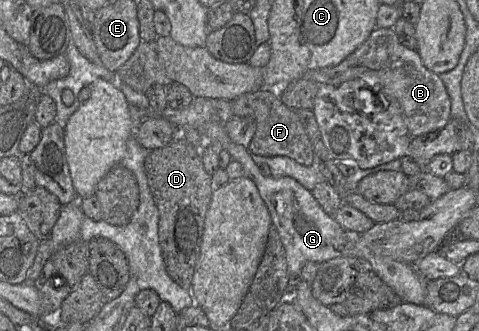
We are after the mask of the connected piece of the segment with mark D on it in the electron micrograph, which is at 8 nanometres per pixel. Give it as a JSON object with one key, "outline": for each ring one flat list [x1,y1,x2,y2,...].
{"outline":[[179,135,166,146,151,150,144,162,148,185,159,211,158,240,166,272,180,287,187,290,191,290,200,256,205,217,213,194,212,176,203,167,200,150]]}

